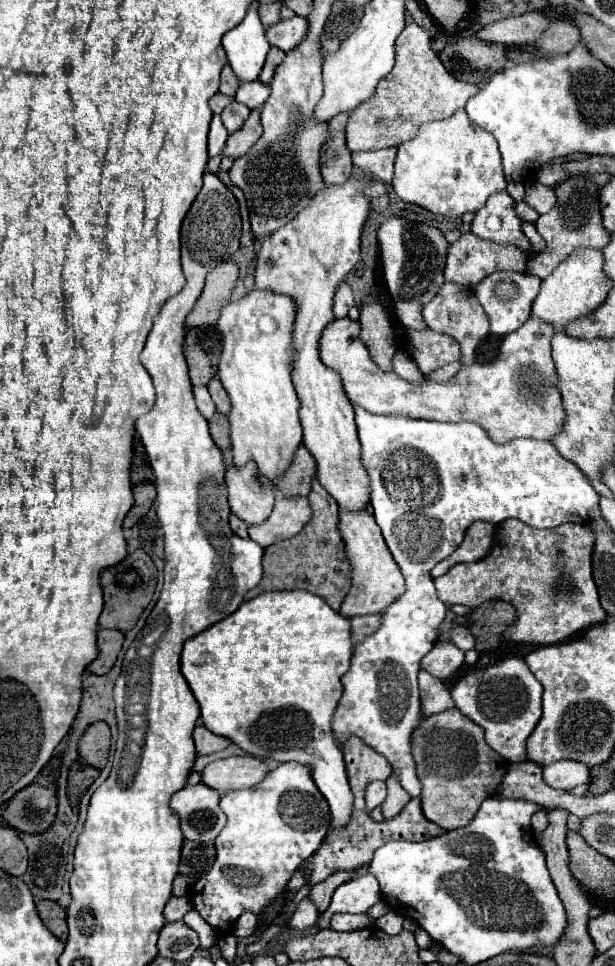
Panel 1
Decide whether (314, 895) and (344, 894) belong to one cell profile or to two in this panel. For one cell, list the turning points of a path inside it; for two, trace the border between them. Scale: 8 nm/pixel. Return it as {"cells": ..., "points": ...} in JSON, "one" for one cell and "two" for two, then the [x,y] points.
{"cells":"two","points":[[320,914],[329,908],[335,889],[343,883],[350,882],[356,876]]}

